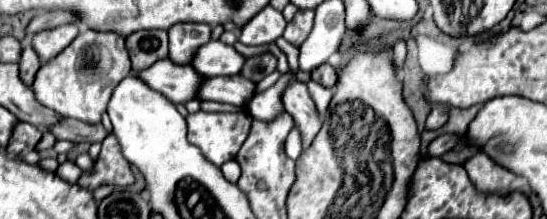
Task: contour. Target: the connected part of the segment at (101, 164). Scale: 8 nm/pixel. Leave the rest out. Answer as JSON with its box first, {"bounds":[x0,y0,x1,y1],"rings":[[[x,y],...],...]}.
{"bounds":[78,135,134,189],"rings":[[[108,135],[102,141],[102,151],[100,151],[98,161],[94,163],[94,171],[84,173],[78,185],[86,189],[94,189],[98,185],[126,187],[132,181],[134,181],[134,175],[130,171],[130,163],[126,163],[126,159],[122,157],[118,139],[114,135]]]}

